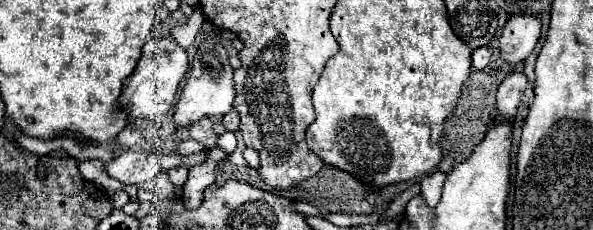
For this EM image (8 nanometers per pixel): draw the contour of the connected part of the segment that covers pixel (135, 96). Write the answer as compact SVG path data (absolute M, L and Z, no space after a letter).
M156 37L150 39L142 47L142 57L134 69L134 73L124 81L122 95L118 99L120 107L128 109L130 119L158 119L164 117L176 99L176 91L180 81L186 77L190 65L188 65L188 55L186 51L174 41L174 37Z

